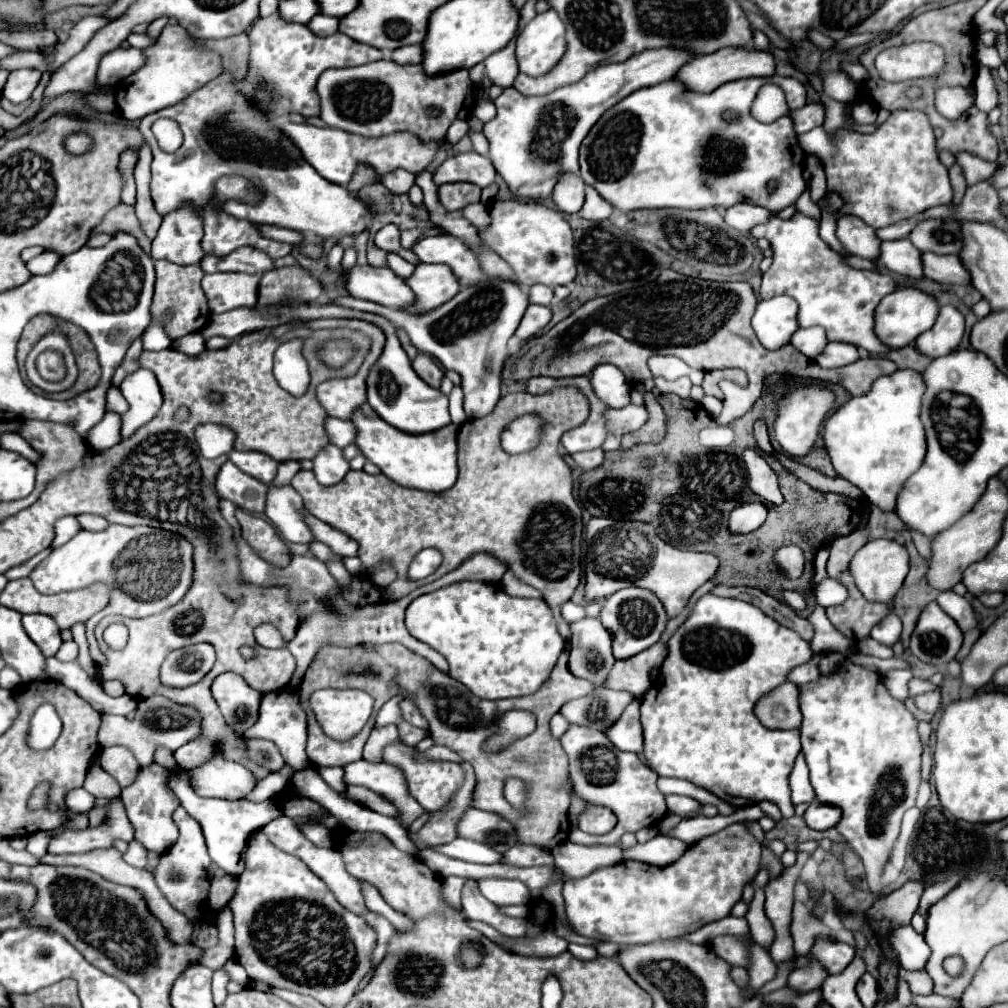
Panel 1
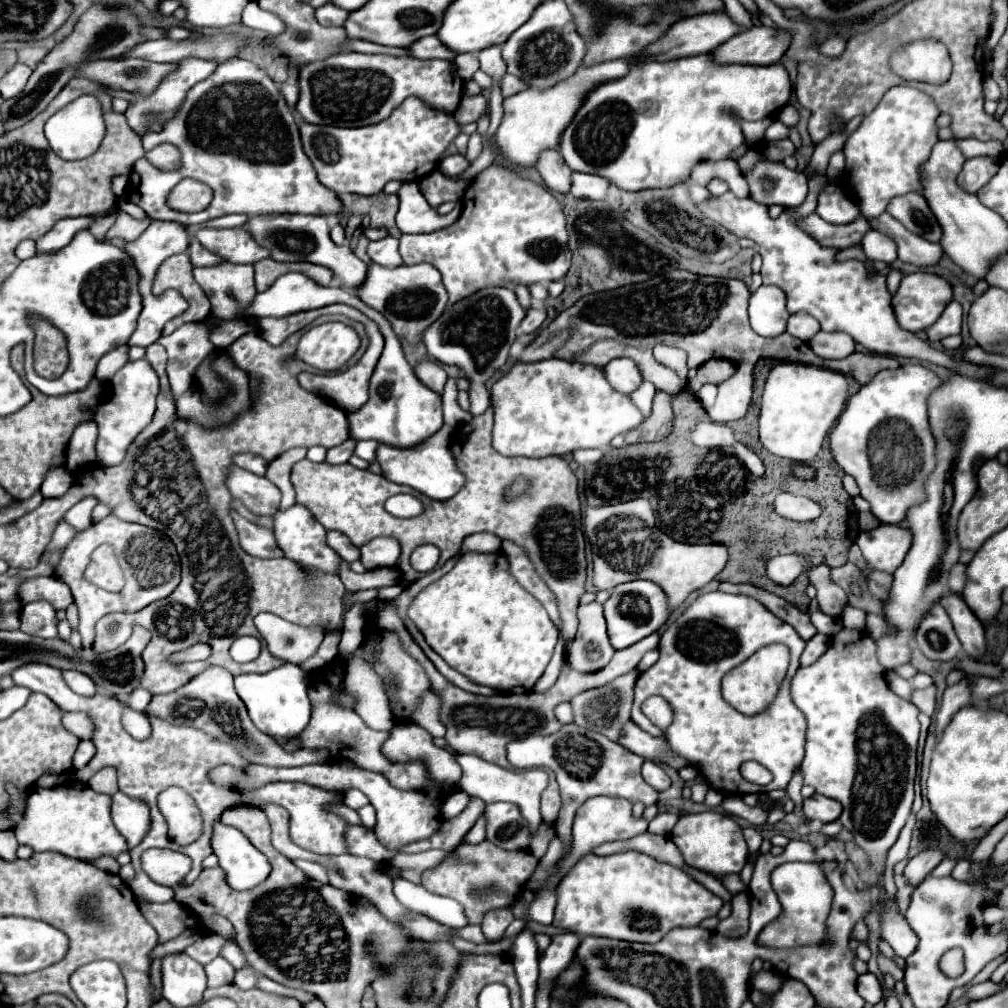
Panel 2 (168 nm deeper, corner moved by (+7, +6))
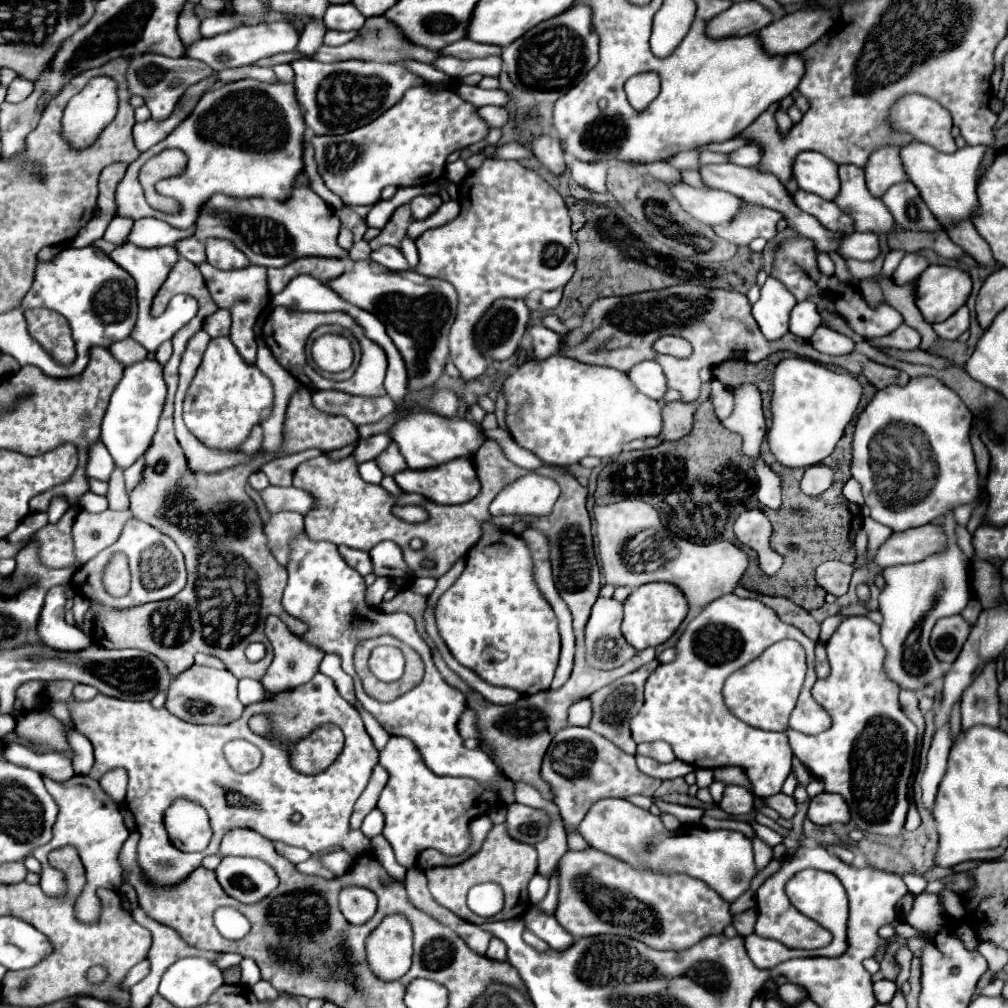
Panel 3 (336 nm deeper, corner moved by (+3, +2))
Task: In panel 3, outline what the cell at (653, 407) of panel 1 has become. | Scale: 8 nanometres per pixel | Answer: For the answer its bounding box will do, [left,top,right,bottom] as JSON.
[658,402,698,442]

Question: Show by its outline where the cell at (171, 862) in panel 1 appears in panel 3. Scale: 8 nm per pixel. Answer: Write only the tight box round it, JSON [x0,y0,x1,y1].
[44,672,378,886]

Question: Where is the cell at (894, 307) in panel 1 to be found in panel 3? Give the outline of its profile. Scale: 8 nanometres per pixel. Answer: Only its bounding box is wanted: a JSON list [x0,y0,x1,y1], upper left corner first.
[916,266,972,324]

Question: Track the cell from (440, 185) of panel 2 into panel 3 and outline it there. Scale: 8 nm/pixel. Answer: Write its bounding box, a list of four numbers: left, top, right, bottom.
[410,194,442,220]

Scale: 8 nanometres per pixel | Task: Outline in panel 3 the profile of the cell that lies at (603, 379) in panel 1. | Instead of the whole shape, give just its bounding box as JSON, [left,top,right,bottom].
[628,360,662,398]

